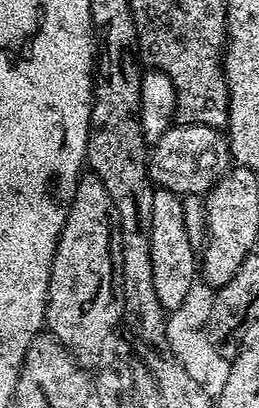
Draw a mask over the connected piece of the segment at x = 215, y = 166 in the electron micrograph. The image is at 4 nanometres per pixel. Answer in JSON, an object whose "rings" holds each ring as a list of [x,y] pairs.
{"rings":[[[173,124],[151,147],[148,155],[148,177],[161,190],[181,196],[207,195],[220,175],[230,166],[230,155],[225,135],[209,126],[181,126]]]}

